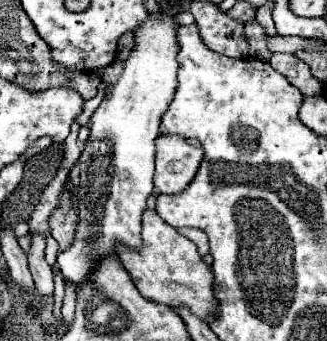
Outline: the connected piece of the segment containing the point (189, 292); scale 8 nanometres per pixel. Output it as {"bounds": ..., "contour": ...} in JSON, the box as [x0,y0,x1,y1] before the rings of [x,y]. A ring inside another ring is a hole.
{"bounds":[116,208,218,322],"contour":[[[146,208],[142,216],[142,248],[132,250],[126,244],[118,244],[116,254],[120,256],[122,266],[126,268],[144,298],[166,304],[174,310],[180,306],[188,306],[204,322],[208,322],[208,314],[216,310],[218,302],[212,292],[210,266],[198,254],[196,244],[178,234],[154,210]]]}

